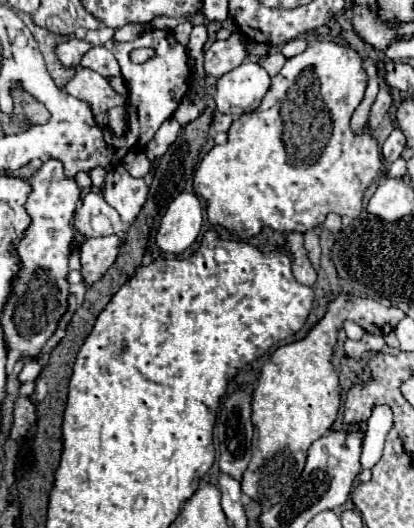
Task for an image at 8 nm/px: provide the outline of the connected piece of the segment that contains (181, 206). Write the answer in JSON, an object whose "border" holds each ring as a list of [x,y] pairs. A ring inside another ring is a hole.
{"border":[[[179,194],[161,218],[157,232],[157,246],[165,254],[181,256],[201,232],[201,202],[195,194]]]}

